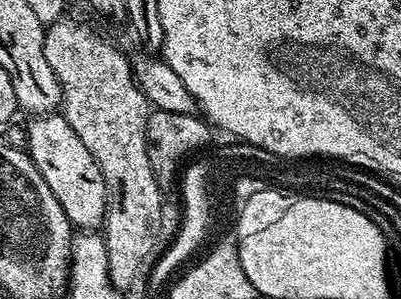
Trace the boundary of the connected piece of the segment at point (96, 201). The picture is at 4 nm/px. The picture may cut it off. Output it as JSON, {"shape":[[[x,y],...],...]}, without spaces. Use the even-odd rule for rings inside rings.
{"shape":[[[55,111],[33,118],[31,125],[25,126],[26,149],[32,163],[36,163],[36,171],[44,175],[44,183],[52,187],[52,195],[60,199],[60,207],[64,207],[64,215],[68,215],[71,226],[82,231],[94,231],[101,226],[108,208],[108,190],[106,180],[88,147],[80,143],[80,135],[72,131],[65,116]]]}

